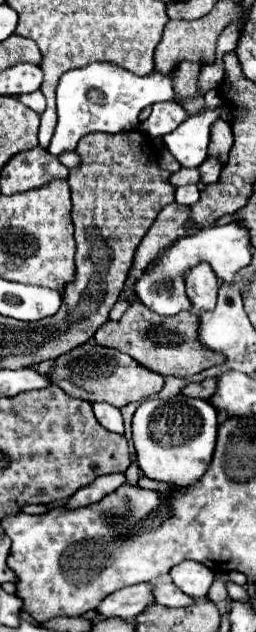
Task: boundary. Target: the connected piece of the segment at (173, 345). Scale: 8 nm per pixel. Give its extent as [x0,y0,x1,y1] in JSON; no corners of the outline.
[95,302,225,378]

